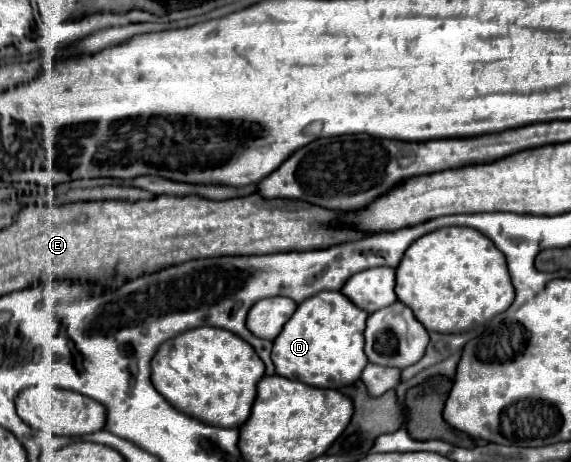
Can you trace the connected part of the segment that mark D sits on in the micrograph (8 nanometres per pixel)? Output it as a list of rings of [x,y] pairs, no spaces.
[[[319,292],[313,298],[301,302],[283,332],[273,344],[273,364],[279,376],[317,386],[317,388],[341,388],[359,380],[361,370],[367,364],[363,352],[363,330],[367,312],[359,310],[341,292]]]

